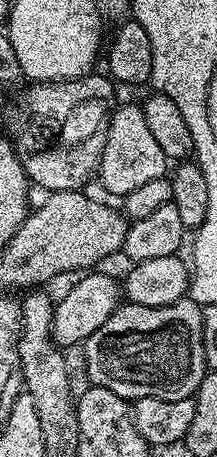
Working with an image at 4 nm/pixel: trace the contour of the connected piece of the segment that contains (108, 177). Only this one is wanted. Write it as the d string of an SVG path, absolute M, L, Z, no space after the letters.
M119 106L110 116L110 136L106 139L106 147L102 151L100 179L102 187L117 197L125 197L132 189L140 189L147 181L163 178L168 171L168 160L164 149L152 138L148 124L144 121L141 106Z

